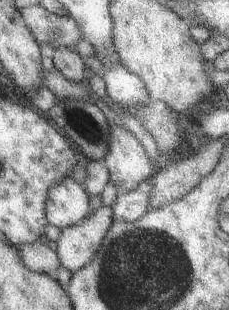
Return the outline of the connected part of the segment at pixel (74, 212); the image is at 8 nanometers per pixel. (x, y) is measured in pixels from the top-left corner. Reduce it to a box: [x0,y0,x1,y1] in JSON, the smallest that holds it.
[44,178,92,230]

